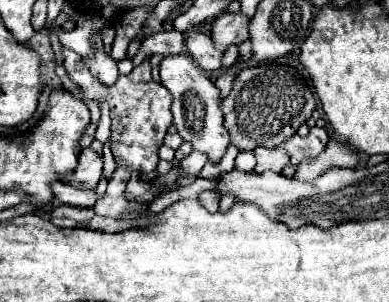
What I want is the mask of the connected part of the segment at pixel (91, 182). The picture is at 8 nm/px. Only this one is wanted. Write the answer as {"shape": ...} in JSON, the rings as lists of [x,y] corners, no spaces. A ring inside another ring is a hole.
{"shape":[[[85,149],[77,159],[75,171],[63,175],[61,181],[77,189],[95,189],[101,179],[101,169],[103,169],[103,159],[93,149]]]}

